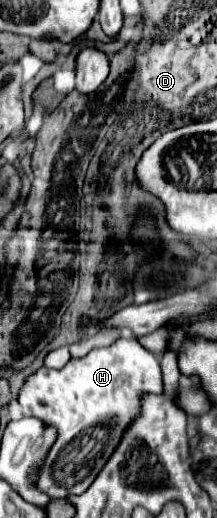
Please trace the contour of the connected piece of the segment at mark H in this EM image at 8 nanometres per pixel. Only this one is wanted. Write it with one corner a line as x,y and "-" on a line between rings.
117,338
111,346
93,348
83,358
71,358
61,370
39,368
33,372
23,382
17,402
23,416
35,416
57,430
57,440
37,474
37,490
49,498
85,492
117,446
117,438
129,424
129,414
137,410
135,402
143,392
161,394
163,380
157,358
137,338

